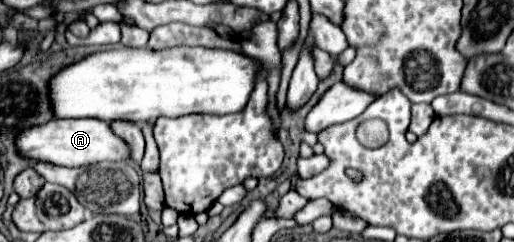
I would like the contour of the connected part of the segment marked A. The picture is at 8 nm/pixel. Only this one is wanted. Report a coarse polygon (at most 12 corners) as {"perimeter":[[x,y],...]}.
{"perimeter":[[56,119],[18,151],[60,167],[130,159],[102,119]]}

